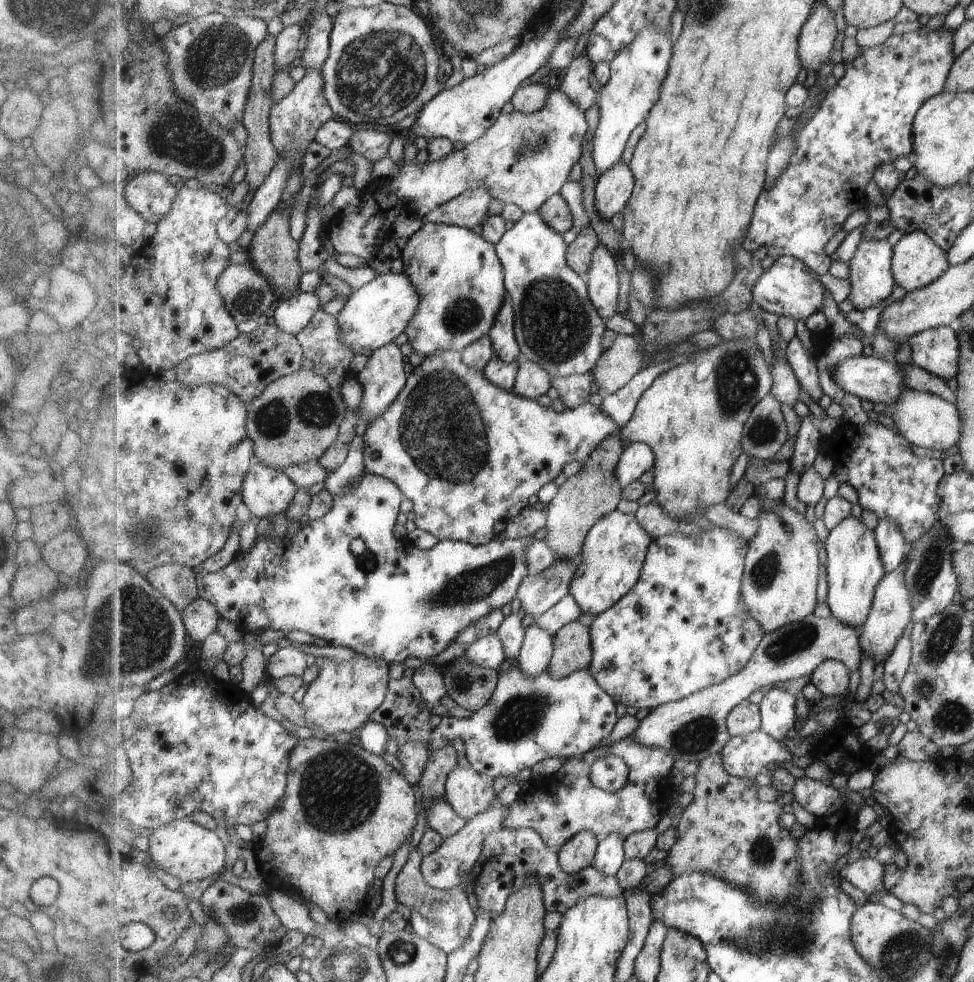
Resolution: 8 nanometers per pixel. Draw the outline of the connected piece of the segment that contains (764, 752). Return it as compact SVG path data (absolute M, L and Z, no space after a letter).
M762 729L733 737L720 754L731 776L747 779L755 779L773 763L792 763L794 757L777 738Z

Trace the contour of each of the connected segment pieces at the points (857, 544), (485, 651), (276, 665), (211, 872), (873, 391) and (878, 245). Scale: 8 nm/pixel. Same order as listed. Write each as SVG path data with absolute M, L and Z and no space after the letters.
M847 516L839 526L830 531L824 543L828 554L826 562L828 597L825 602L832 617L845 624L853 624L861 630L871 615L877 586L884 580L886 574L876 532L869 530L861 522L861 518Z
M497 634L477 640L477 643L466 649L464 656L473 664L490 670L502 671L507 664L505 644Z
M289 646L274 653L268 663L267 676L271 680L279 680L288 675L303 677L305 672L317 663L317 658Z
M189 818L173 820L161 828L141 836L134 843L136 843L138 853L149 855L162 870L180 879L182 883L217 876L219 872L223 872L225 860L227 860L225 844L217 836L215 830L195 824Z
M874 354L846 359L844 363L841 363L833 370L831 378L846 393L855 395L861 401L870 401L873 404L897 404L901 394L908 388L937 394L943 400L953 402L953 404L957 402L957 390L951 390L943 378L938 378L912 363L905 366L897 363L892 364L891 362L886 362L883 358L875 357Z
M863 240L859 244L857 254L848 263L850 275L847 279L851 289L847 299L855 304L857 310L862 311L871 306L879 306L895 292L898 285L892 270L893 258L894 245L889 240Z

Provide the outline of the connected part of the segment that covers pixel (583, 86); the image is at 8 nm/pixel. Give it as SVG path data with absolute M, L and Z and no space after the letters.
M589 54L576 56L559 88L585 112L598 105L600 100L600 94L593 90L591 80L589 80L594 75L594 70L595 62L589 58Z

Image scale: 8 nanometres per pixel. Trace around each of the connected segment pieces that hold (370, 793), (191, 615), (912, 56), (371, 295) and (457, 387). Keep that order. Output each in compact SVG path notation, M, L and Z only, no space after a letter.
M313 736L300 740L293 748L290 769L284 799L267 820L268 829L258 854L261 870L265 873L271 868L286 873L302 899L318 905L331 921L350 923L366 919L371 910L368 892L377 878L375 868L414 836L419 804L413 786L383 756L368 752L363 746L337 744L332 738Z
M193 600L184 611L184 624L192 640L205 643L217 630L217 623L222 618L217 606L209 600Z
M925 25L920 26L916 32L892 35L887 42L874 48L860 48L856 58L842 61L845 73L835 87L824 87L822 93L825 98L813 120L781 120L777 139L795 132L797 150L785 174L781 174L781 180L771 186L767 185L758 200L748 236L743 242L745 250L753 253L764 246L767 255L775 261L786 255L793 256L818 275L828 274L833 260L831 255L827 256L825 246L839 230L843 230L843 224L851 214L869 206L865 188L874 180L875 170L881 164L895 163L901 156L914 152L913 128L916 116L927 100L944 92L957 58L953 36L955 30L944 27L927 30Z
M402 270L399 274L377 275L370 283L355 290L337 315L343 344L353 348L356 354L361 354L363 349L373 353L405 333L417 316L417 310L421 310L421 296L407 273Z
M445 350L423 358L422 363L416 366L409 375L405 389L400 396L397 396L397 400L387 408L387 412L383 416L379 416L375 422L368 424L364 435L367 451L367 454L364 456L364 462L368 472L395 482L397 487L405 494L406 499L410 499L414 503L414 522L416 527L431 533L439 541L448 539L484 546L497 538L498 534L493 533L493 526L499 520L507 522L511 518L515 518L517 514L521 514L521 510L530 506L529 498L533 494L537 495L545 484L553 482L561 472L564 473L564 469L569 464L585 462L589 459L589 456L592 456L592 453L609 436L613 436L613 432L619 432L619 424L612 417L609 417L607 413L603 412L599 406L593 406L593 404L588 403L575 409L565 409L562 413L555 412L551 407L541 406L537 400L519 396L515 392L509 392L508 389L501 388L499 384L493 384L493 380L489 380L483 370L465 364L461 352Z

